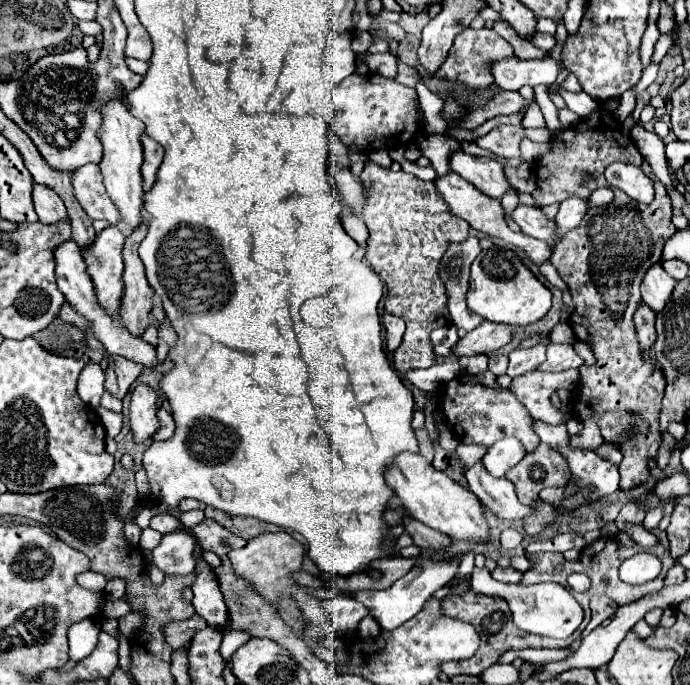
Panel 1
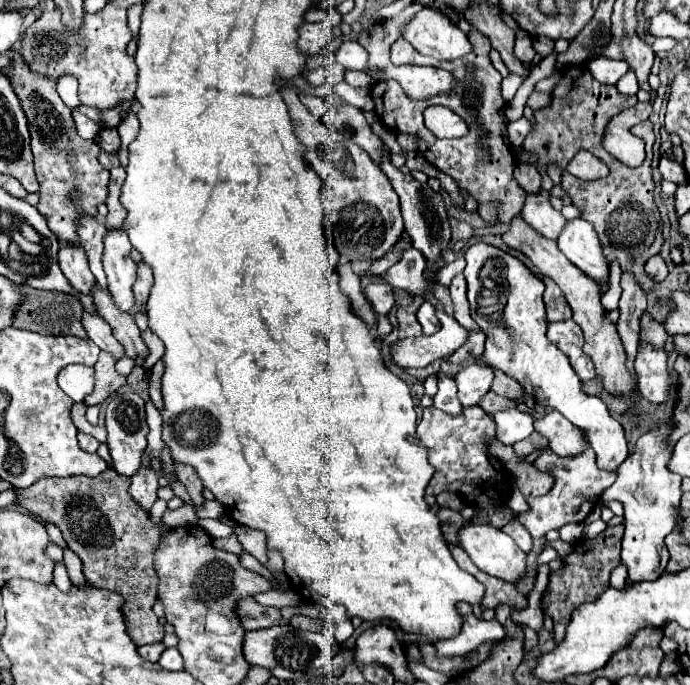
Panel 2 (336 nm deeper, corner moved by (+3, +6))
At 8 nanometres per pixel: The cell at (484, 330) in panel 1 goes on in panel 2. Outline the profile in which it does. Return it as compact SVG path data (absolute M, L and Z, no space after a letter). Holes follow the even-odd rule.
M439 312L443 328L433 336L403 338L391 344L391 358L401 368L425 368L435 360L453 354L467 340L467 330L445 312Z

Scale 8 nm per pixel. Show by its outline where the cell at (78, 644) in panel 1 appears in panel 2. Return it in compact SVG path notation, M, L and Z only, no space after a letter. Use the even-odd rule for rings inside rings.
M55 562L53 584L55 584L59 590L69 590L69 588L71 588L71 580L69 580L69 576L67 576L67 570L65 570L65 564L63 564L63 562Z

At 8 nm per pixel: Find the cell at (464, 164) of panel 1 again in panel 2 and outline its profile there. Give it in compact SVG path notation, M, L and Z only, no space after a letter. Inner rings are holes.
M527 194L525 206L521 210L521 218L543 238L557 240L561 228L565 228L567 220L559 210L555 210L545 194Z

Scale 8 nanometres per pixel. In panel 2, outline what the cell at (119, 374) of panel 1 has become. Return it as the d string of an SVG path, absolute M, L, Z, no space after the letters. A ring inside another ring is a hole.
M107 352L99 354L99 360L93 366L93 370L95 370L95 388L89 396L85 396L85 400L83 400L85 406L101 404L111 392L119 390L125 384L125 378L119 376L115 370L115 360Z

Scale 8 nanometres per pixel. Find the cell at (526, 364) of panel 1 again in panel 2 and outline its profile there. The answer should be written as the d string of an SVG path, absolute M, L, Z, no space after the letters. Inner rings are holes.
M467 364L457 372L457 388L459 388L459 402L463 406L479 404L483 394L489 390L493 380L493 372L479 364Z

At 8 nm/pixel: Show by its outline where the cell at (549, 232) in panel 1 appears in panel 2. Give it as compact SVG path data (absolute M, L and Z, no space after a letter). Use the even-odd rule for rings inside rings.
M583 218L569 220L557 240L559 250L591 280L609 286L609 262L597 232Z

